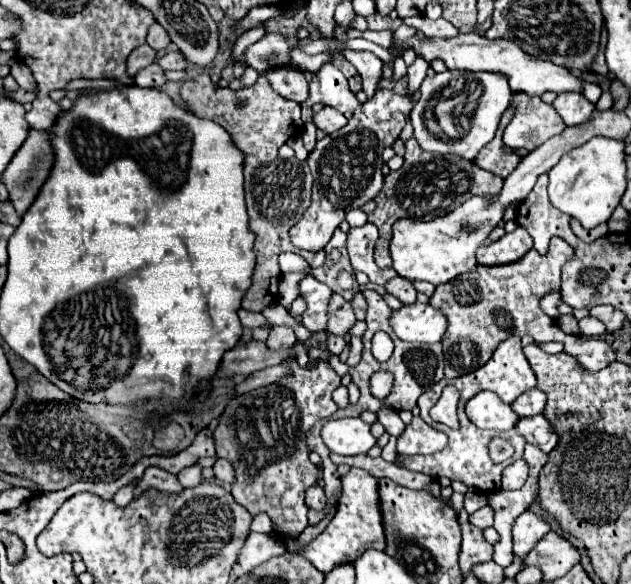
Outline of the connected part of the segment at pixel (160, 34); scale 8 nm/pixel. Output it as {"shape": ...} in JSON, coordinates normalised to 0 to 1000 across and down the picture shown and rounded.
{"shape":[[[241,41],[241,45],[238,45],[238,55],[235,55],[235,75],[238,75],[244,86],[263,82],[263,79],[269,75],[269,65],[266,65],[263,51],[260,51],[254,41]]]}

